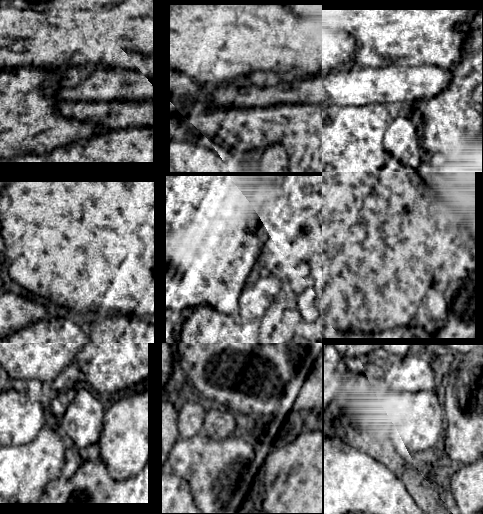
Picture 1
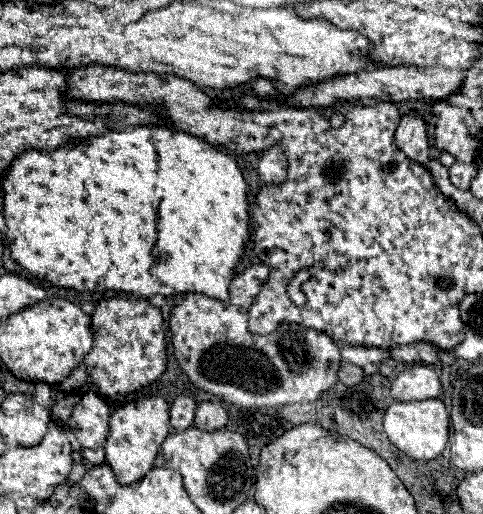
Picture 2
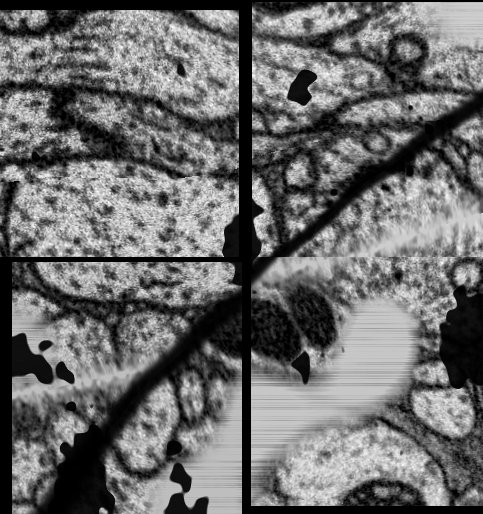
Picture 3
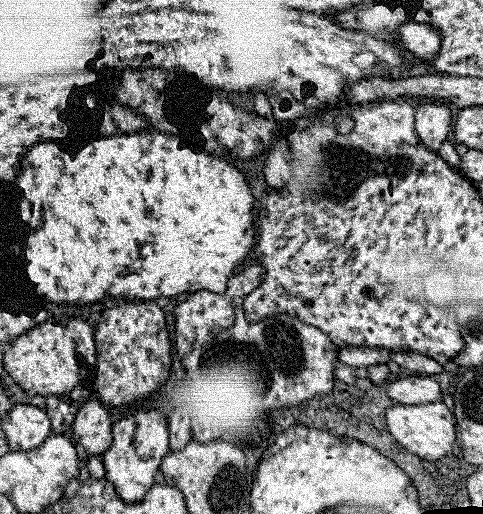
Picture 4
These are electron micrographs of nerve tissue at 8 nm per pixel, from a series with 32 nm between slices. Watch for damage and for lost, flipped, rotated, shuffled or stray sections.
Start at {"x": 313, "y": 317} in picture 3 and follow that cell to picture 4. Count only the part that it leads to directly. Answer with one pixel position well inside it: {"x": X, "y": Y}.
{"x": 283, "y": 360}

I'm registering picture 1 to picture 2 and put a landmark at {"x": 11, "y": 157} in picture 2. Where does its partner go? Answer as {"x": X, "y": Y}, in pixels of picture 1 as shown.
{"x": 10, "y": 157}

